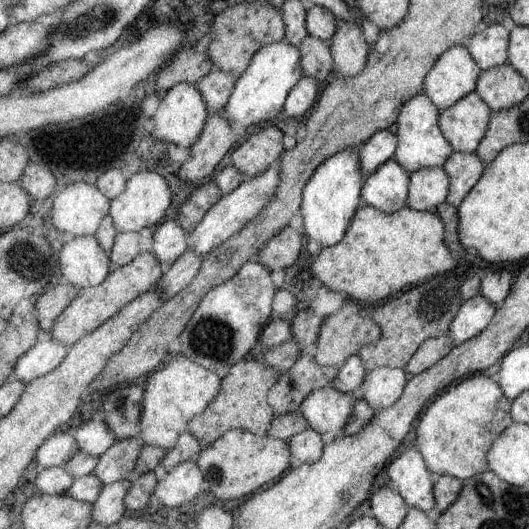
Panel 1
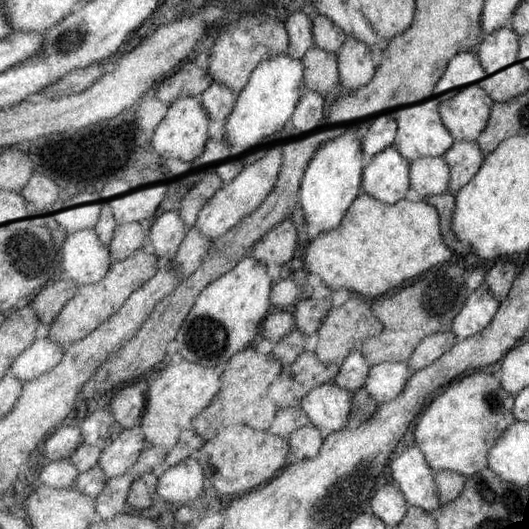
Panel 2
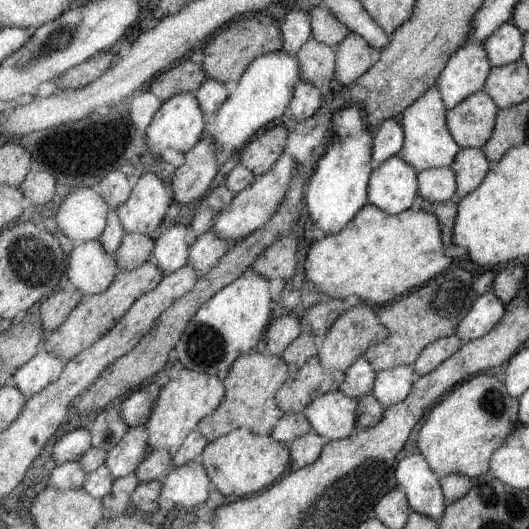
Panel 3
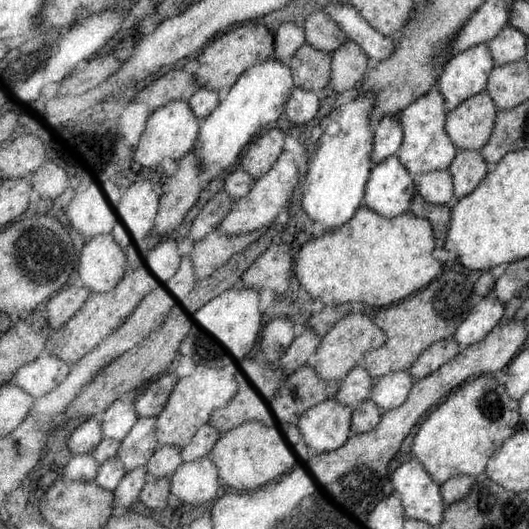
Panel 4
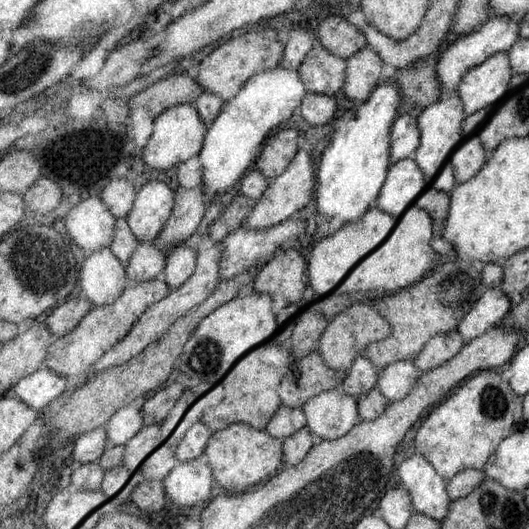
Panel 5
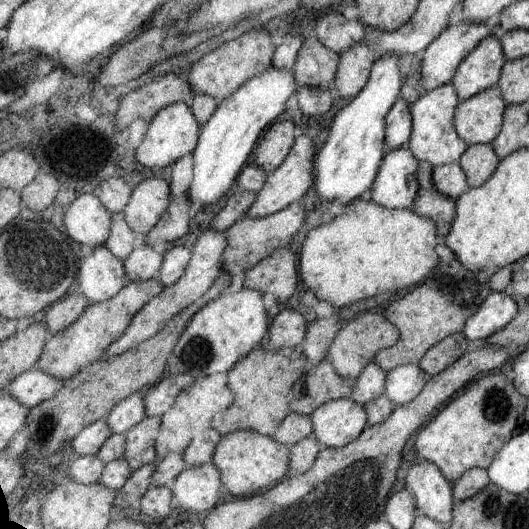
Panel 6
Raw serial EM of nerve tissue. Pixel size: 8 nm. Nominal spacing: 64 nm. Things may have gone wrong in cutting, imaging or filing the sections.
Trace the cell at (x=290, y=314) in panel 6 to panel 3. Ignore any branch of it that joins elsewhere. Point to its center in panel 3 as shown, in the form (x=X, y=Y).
(x=286, y=328)

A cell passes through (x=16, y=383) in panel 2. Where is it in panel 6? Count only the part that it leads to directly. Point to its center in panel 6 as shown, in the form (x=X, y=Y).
(x=7, y=417)

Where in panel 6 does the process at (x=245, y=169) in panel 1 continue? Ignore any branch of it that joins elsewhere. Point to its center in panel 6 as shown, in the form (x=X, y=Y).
(x=273, y=150)

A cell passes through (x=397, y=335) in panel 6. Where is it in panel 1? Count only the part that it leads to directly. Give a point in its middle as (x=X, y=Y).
(x=344, y=336)

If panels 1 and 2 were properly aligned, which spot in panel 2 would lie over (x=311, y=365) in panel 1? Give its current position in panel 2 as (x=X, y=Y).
(x=309, y=359)

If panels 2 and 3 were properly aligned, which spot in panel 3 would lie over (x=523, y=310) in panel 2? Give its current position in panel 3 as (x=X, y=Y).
(x=524, y=314)

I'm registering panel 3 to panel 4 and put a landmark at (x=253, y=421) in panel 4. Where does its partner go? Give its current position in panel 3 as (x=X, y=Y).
(x=244, y=429)

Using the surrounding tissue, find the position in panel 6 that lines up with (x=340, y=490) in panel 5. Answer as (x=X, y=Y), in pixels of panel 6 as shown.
(x=345, y=495)

